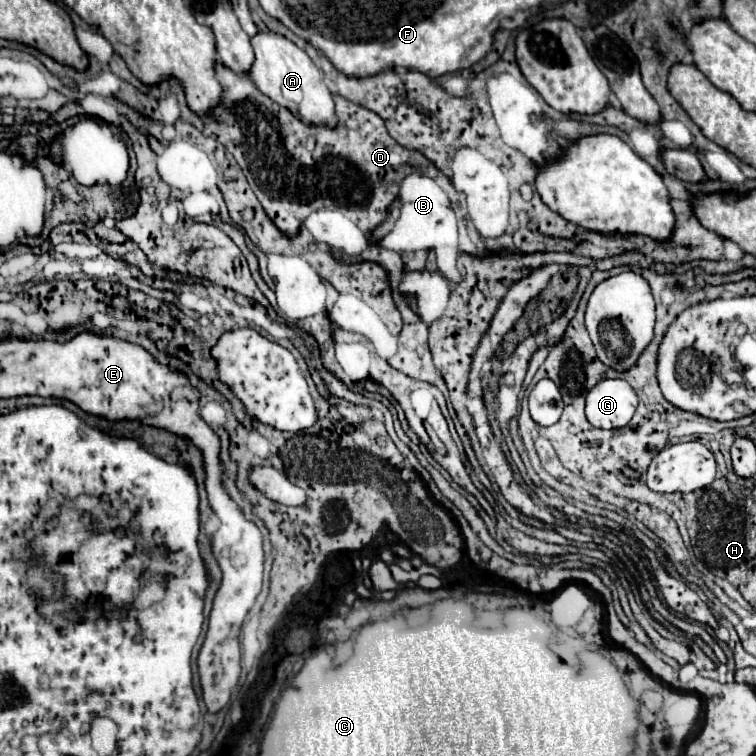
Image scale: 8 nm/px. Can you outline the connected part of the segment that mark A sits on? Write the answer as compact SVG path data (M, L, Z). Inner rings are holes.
M260 29L254 37L250 37L250 43L254 47L256 59L248 75L264 95L268 95L278 105L284 105L286 109L290 109L308 123L336 125L332 93L322 81L322 71L312 63L312 59L300 47L296 47L284 35L264 29Z

